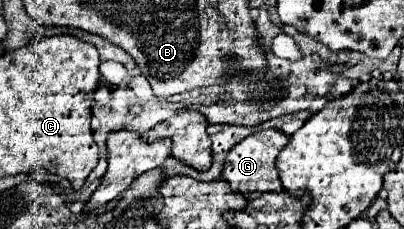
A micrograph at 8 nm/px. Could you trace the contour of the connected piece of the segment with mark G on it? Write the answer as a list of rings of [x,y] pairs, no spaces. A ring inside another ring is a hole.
[[[267,128],[267,130],[259,130],[251,136],[247,136],[245,140],[241,140],[239,144],[235,144],[225,160],[225,168],[223,168],[223,180],[227,180],[231,184],[233,190],[247,194],[253,190],[259,192],[281,192],[281,180],[277,176],[277,168],[275,168],[275,158],[279,154],[279,150],[287,144],[287,136],[277,130],[277,128]]]

